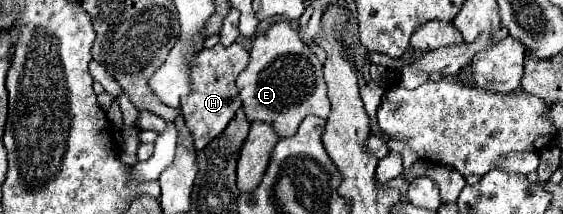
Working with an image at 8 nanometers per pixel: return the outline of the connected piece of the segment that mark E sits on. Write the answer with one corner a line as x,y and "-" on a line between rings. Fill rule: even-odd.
277,22
265,34
255,38
249,66
243,70
243,74
239,74
237,88
247,118
251,122
259,120
271,124
281,138
295,134
305,116
313,114
327,118
329,114
323,66
301,42
299,34
289,26
289,22

